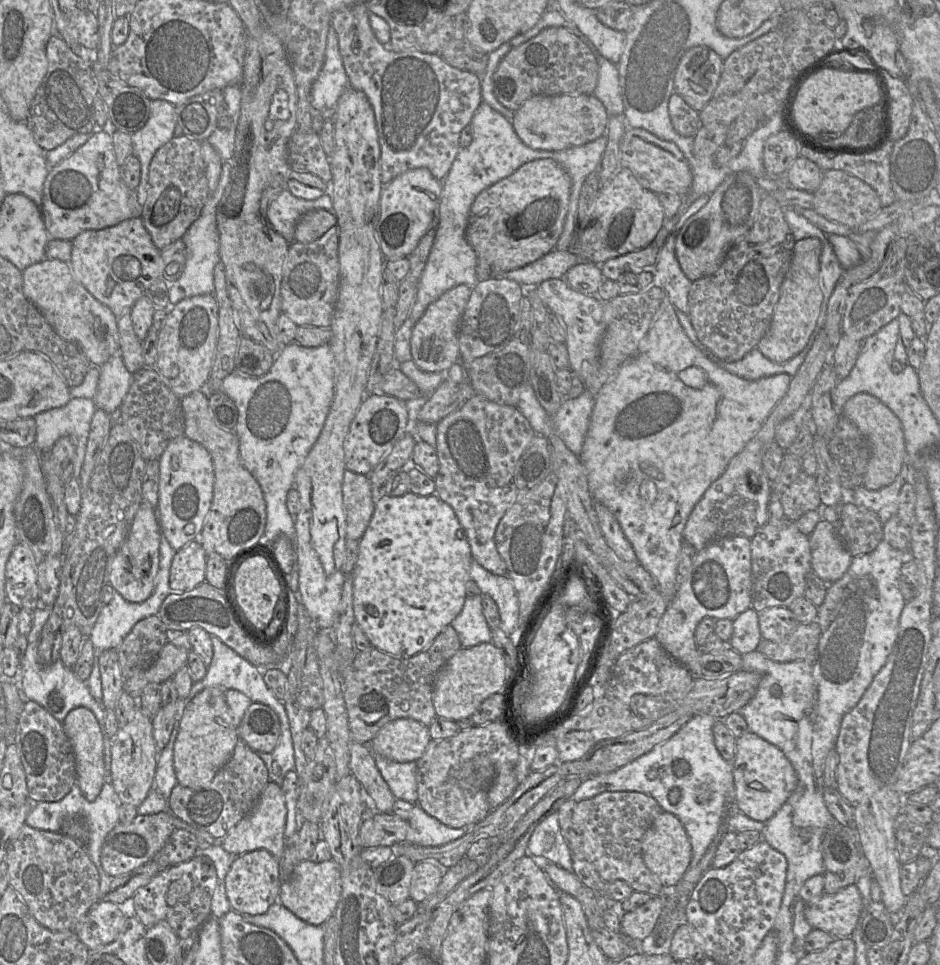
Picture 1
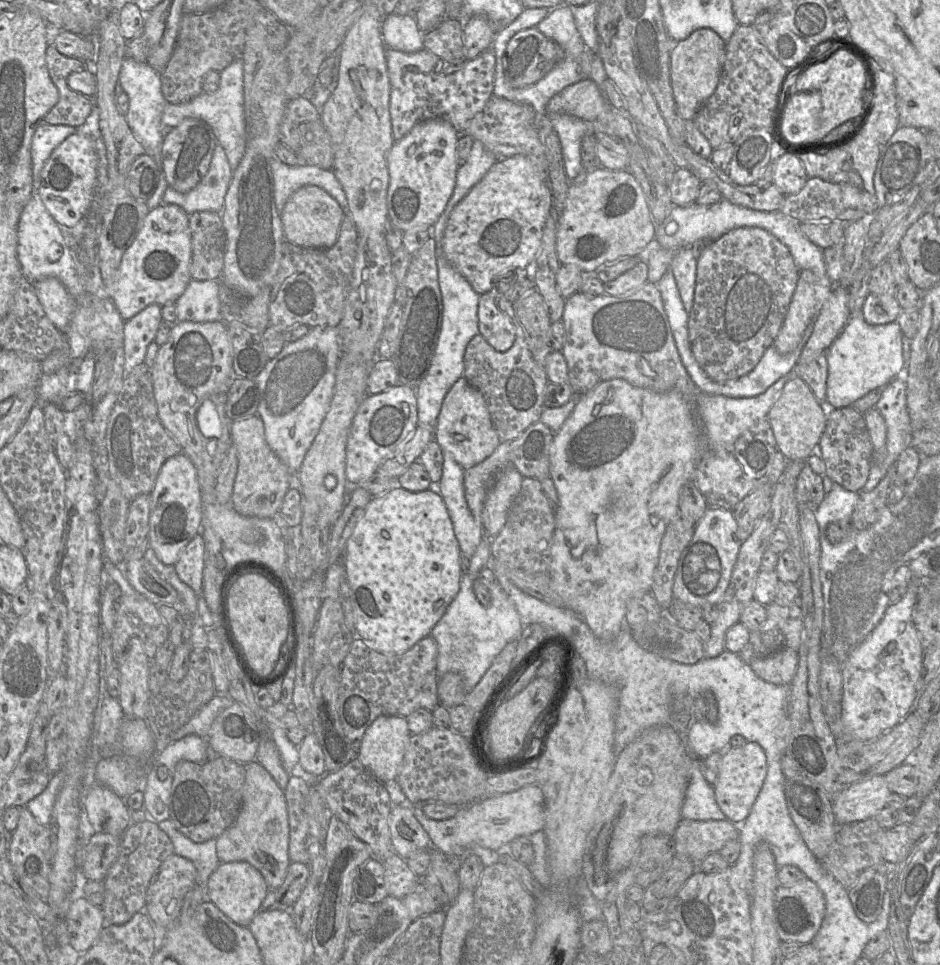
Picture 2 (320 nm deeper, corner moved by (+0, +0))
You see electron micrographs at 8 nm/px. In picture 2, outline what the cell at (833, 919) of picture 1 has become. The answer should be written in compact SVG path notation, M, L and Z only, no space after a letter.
M805 878L792 886L779 886L775 897L775 923L783 942L806 944L813 941L826 912L824 894L812 880Z

